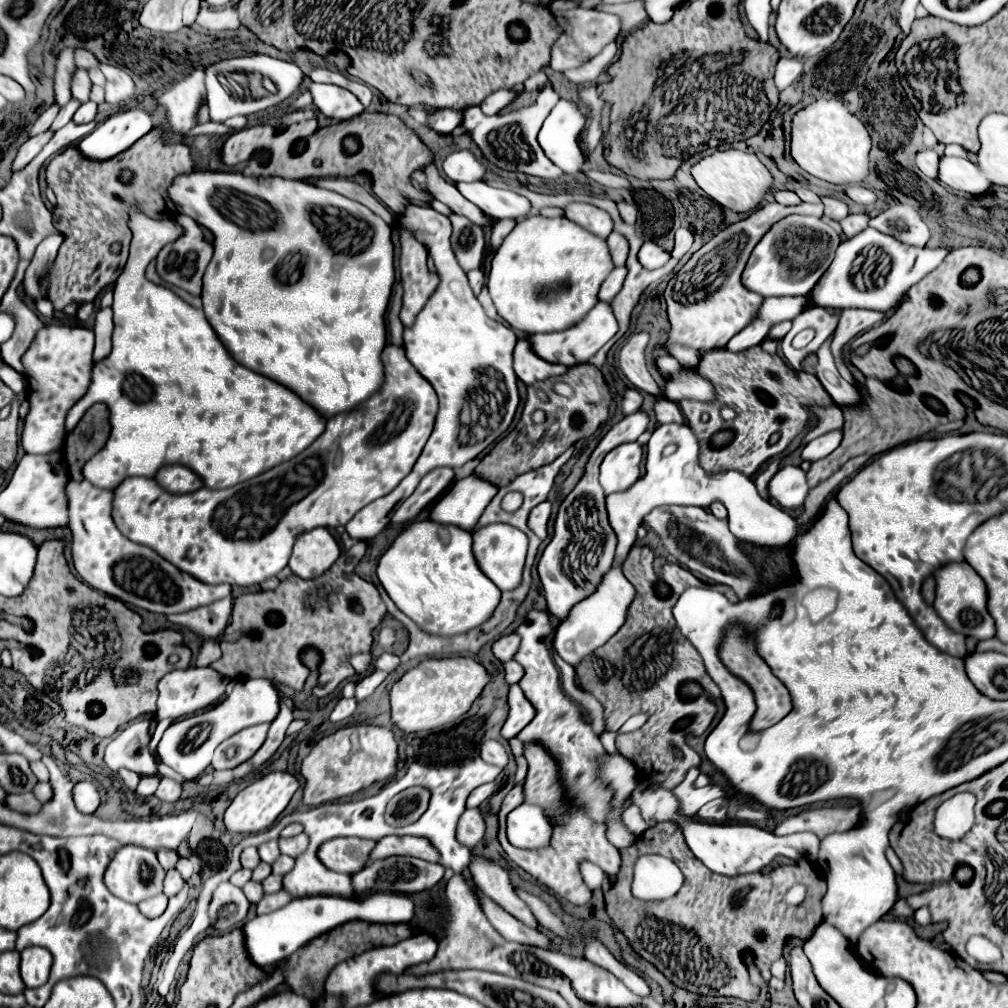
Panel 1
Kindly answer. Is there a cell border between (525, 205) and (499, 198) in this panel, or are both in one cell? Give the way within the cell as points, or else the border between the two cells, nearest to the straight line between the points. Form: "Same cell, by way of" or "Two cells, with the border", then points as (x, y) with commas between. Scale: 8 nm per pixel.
Same cell, by way of (506, 209)

